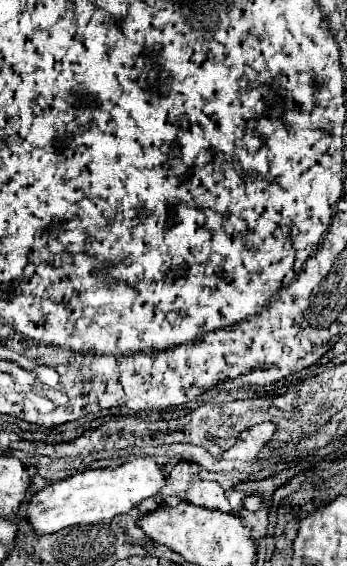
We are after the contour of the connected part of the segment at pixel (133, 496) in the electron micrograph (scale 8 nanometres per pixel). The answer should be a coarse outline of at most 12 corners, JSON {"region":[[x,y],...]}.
{"region":[[154,458],[84,470],[26,504],[36,534],[110,520],[160,494]]}

